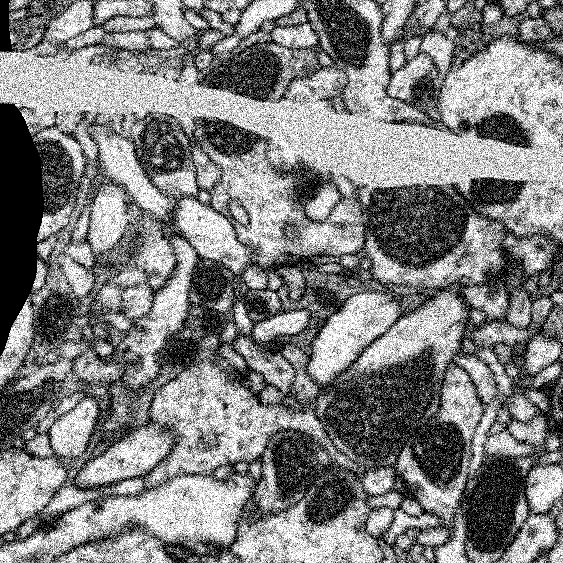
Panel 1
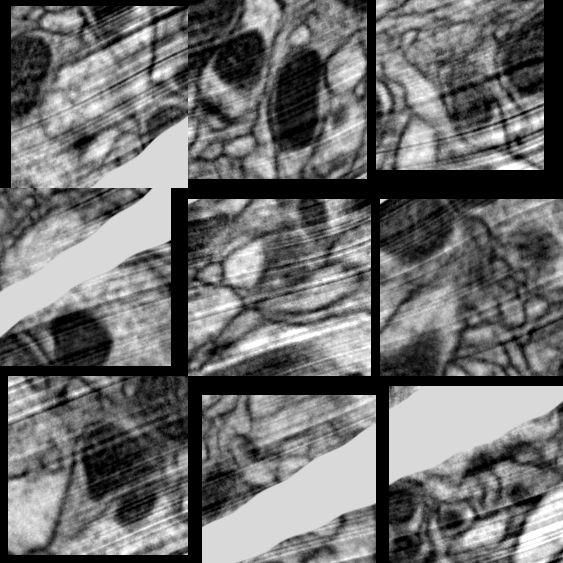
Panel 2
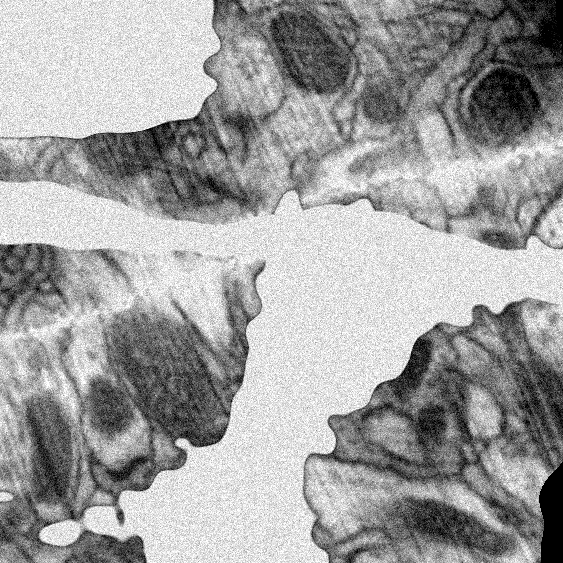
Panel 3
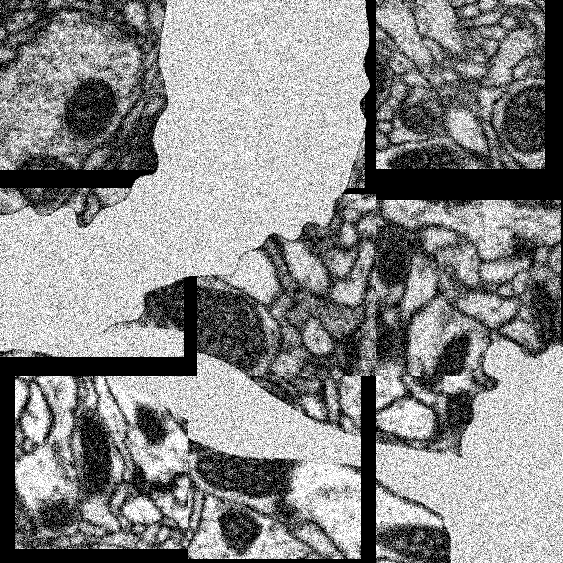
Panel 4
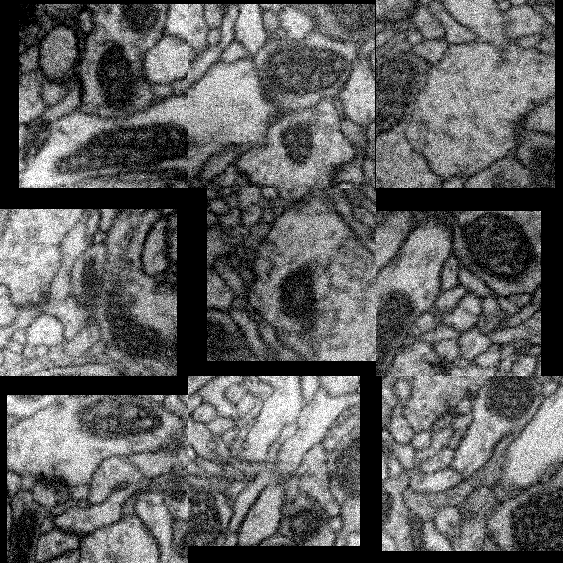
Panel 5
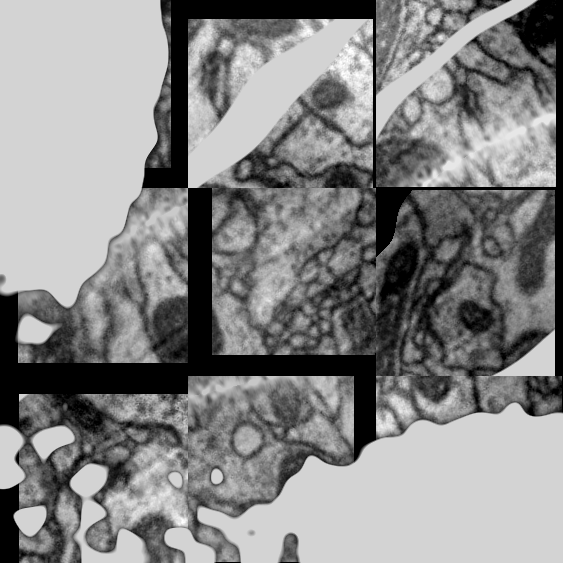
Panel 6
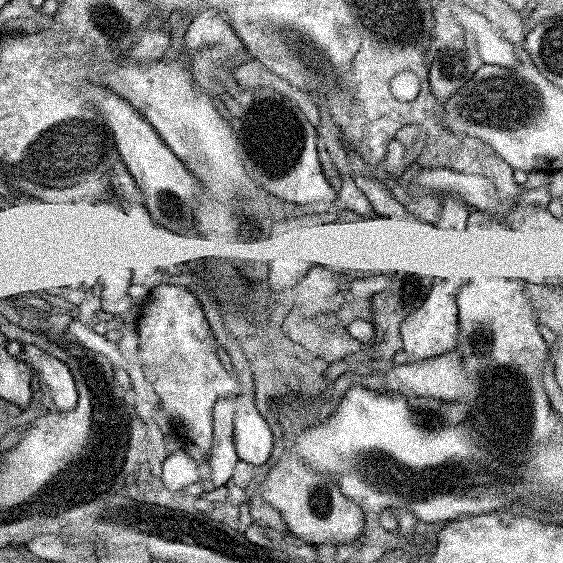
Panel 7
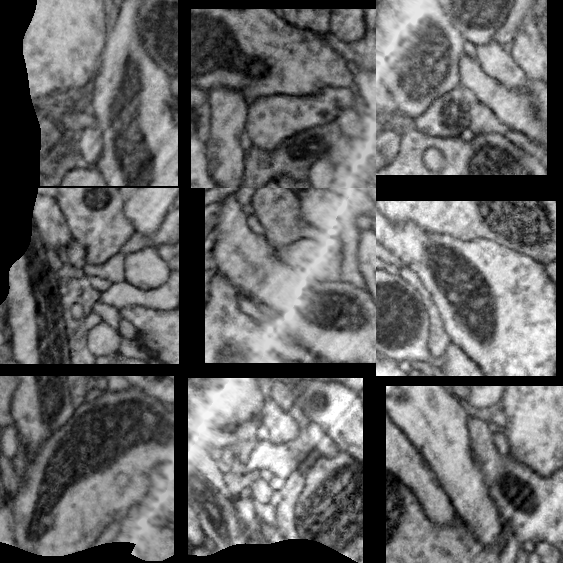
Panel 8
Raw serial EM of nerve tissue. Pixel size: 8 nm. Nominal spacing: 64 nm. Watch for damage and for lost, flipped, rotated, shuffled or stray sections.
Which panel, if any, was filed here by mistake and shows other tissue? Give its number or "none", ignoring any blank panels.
none

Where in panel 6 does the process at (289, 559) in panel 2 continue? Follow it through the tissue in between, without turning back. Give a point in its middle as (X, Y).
(66, 513)

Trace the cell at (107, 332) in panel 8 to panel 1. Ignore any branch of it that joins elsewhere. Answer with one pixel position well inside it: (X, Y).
(436, 536)

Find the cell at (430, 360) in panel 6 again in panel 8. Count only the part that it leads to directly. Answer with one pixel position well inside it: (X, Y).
(76, 254)

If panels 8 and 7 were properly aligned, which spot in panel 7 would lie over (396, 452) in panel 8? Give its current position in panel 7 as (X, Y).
(132, 134)

